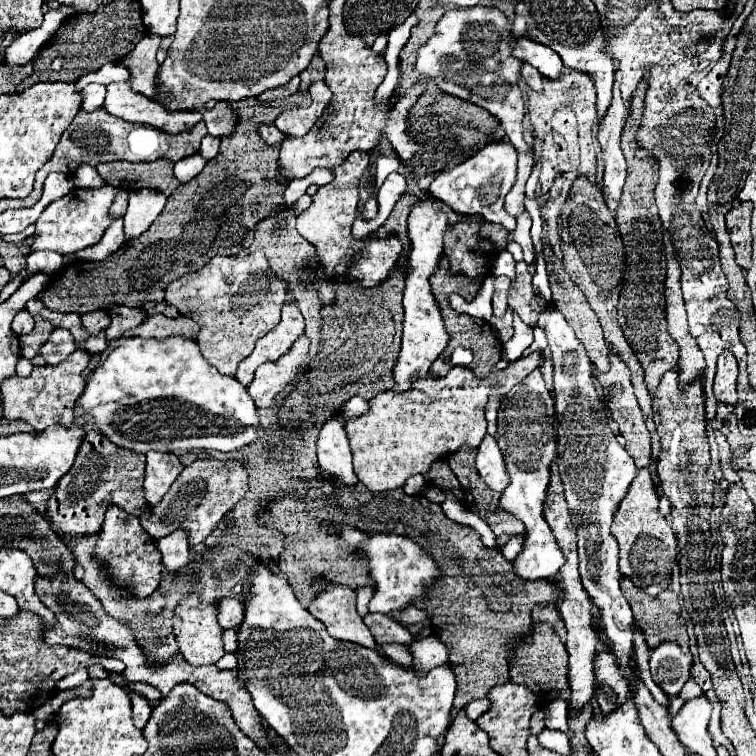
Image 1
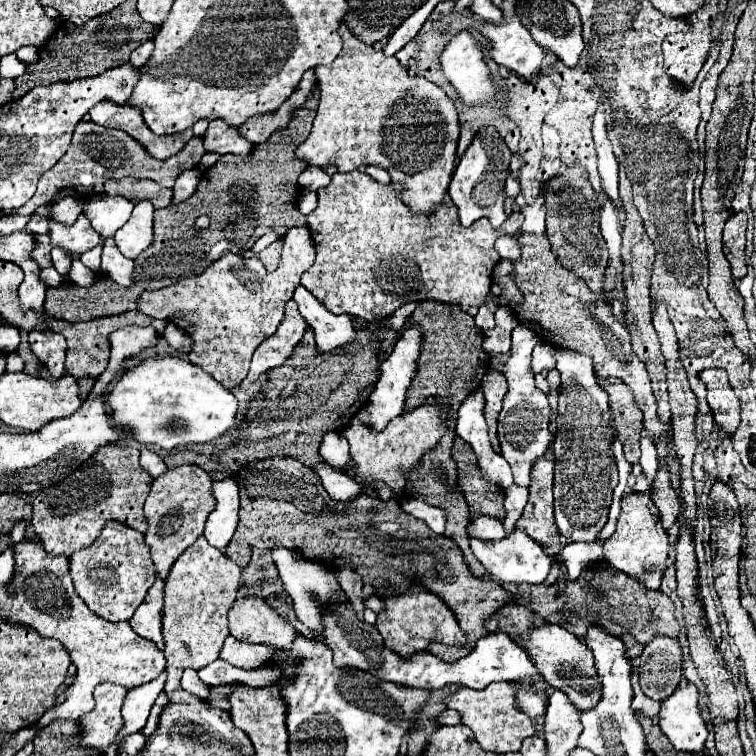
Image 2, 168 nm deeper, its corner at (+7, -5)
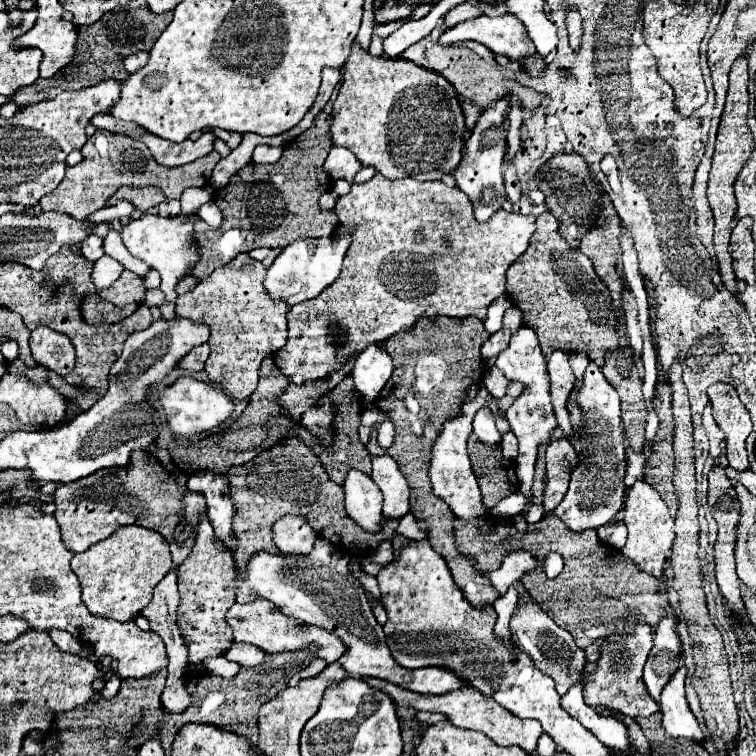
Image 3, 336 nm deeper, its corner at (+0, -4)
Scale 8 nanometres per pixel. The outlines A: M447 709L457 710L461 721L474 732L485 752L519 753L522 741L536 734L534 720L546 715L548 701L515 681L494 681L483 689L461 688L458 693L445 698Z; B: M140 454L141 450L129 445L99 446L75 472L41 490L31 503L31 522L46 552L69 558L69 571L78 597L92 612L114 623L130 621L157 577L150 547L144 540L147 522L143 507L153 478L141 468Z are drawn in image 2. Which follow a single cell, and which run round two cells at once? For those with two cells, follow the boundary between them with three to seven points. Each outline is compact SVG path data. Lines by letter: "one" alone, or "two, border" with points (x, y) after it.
A: two, border (518, 684), (516, 686), (516, 705), (533, 720)
B: two, border (143, 533), (110, 519), (92, 543), (78, 549), (69, 558)

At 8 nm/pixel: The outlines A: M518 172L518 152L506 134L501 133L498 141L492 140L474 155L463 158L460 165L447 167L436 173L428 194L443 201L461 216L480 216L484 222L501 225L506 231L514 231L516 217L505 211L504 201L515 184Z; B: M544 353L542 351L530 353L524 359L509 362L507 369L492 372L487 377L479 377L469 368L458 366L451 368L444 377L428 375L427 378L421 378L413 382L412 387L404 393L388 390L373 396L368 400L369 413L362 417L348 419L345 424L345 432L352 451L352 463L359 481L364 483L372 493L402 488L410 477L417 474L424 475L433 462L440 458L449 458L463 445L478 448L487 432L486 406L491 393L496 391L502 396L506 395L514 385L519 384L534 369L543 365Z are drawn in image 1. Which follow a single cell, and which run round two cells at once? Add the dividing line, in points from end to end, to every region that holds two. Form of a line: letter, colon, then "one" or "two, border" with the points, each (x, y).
A: one
B: one

